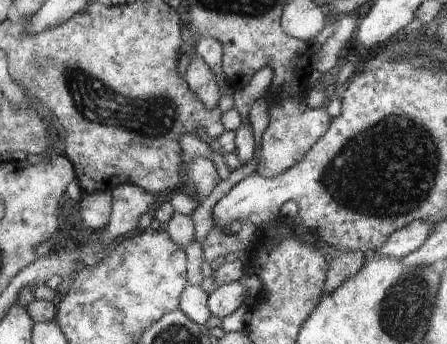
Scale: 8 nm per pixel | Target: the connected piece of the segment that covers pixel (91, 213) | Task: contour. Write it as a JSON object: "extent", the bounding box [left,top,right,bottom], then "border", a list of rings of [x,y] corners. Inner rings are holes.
{"extent":[81,192,114,230],"border":[[[93,192],[81,200],[82,222],[91,230],[107,228],[114,207],[114,192]]]}

